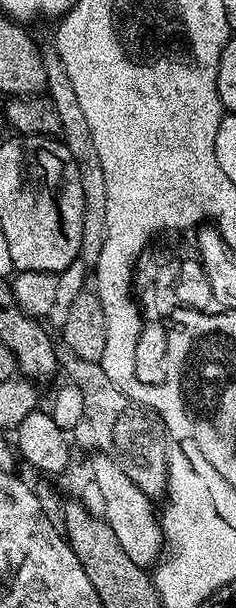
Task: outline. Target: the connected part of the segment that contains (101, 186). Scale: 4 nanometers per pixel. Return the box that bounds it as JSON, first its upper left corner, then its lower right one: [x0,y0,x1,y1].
[43,49,108,267]

